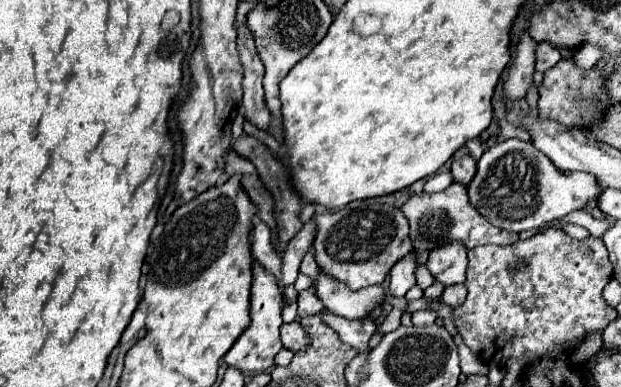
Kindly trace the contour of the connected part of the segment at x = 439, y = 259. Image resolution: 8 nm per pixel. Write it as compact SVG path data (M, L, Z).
M448 244L446 248L436 248L434 252L430 252L430 258L426 262L434 280L445 286L464 282L466 264L466 248L462 248L462 244Z

